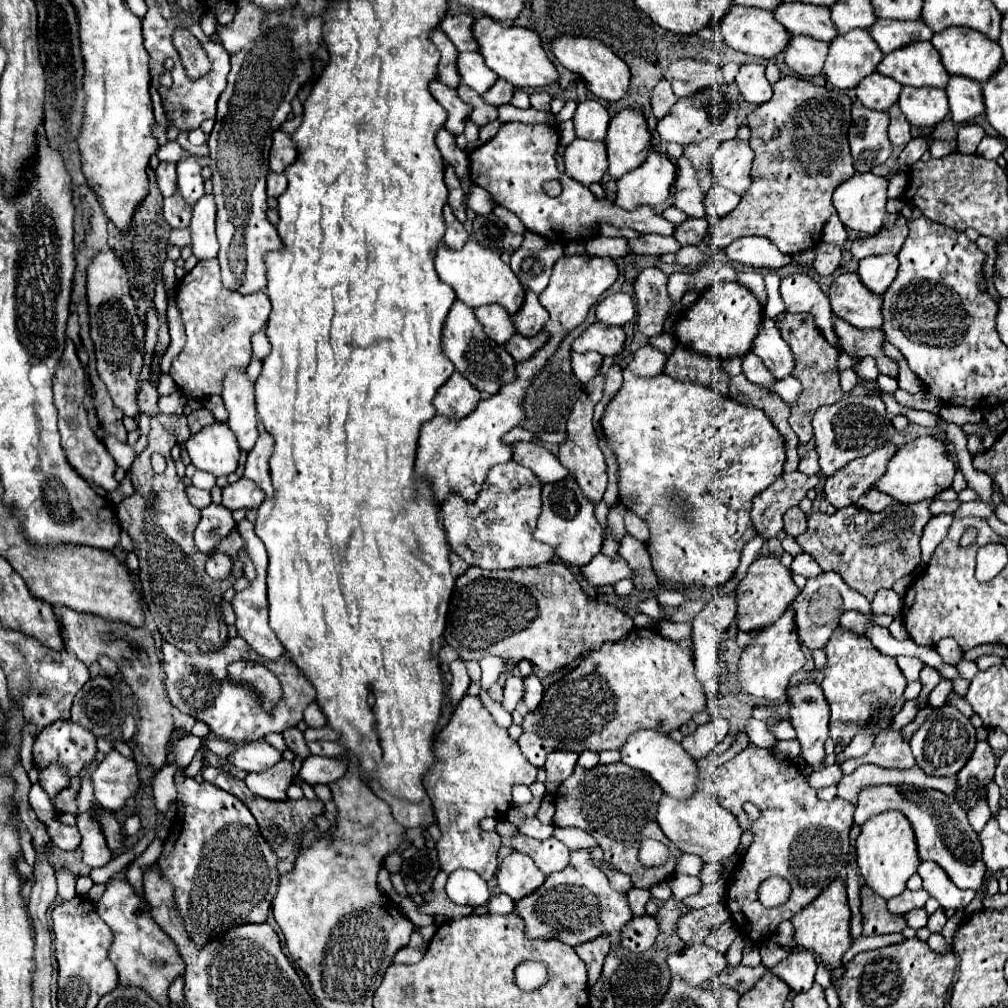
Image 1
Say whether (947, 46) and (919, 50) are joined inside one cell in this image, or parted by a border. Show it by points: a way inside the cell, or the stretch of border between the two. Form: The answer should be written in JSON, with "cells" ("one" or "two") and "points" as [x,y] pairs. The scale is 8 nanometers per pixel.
{"cells":"two","points":[[930,40],[932,42],[932,45],[938,50],[938,53],[940,53],[941,62],[944,64],[946,71],[948,71],[948,73],[951,76]]}

